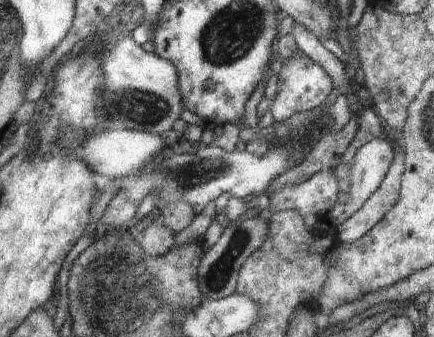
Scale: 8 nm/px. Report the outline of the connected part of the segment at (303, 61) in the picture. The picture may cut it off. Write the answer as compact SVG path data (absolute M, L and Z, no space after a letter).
M302 52L288 61L279 63L277 77L279 80L278 91L275 99L272 100L270 112L272 112L274 120L278 122L290 118L295 113L302 115L304 111L320 106L332 92L333 80L329 77L328 72L320 63L314 62Z

